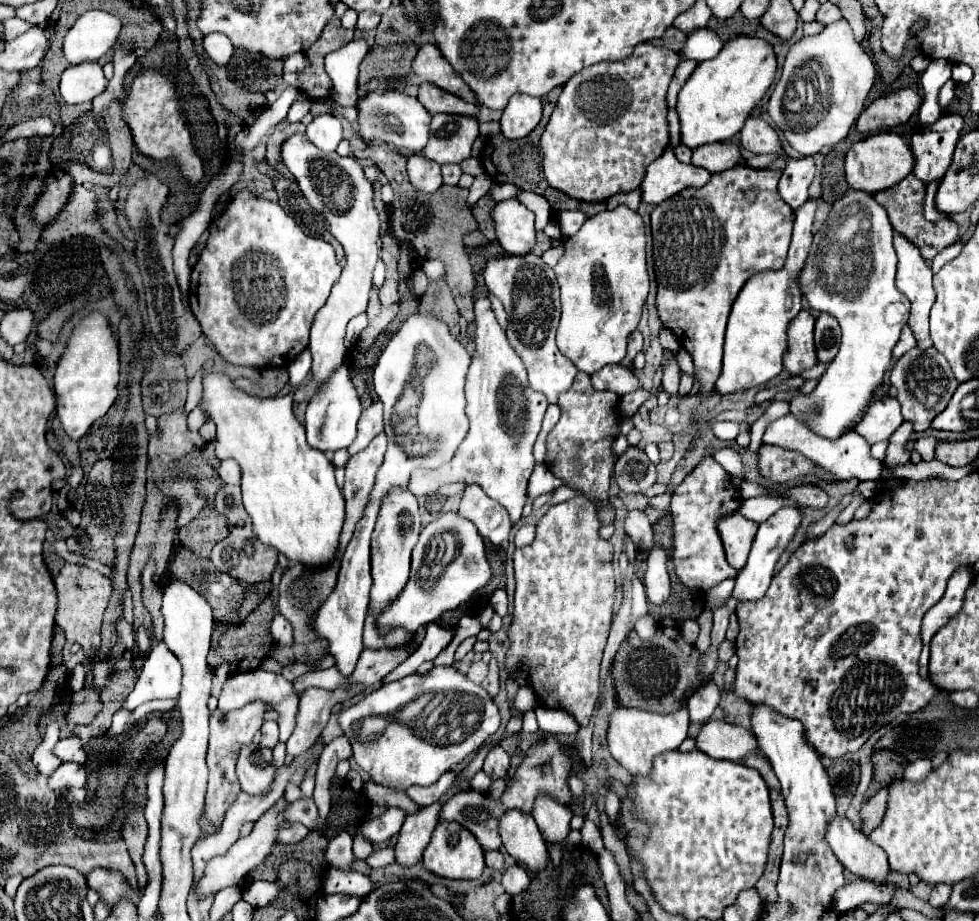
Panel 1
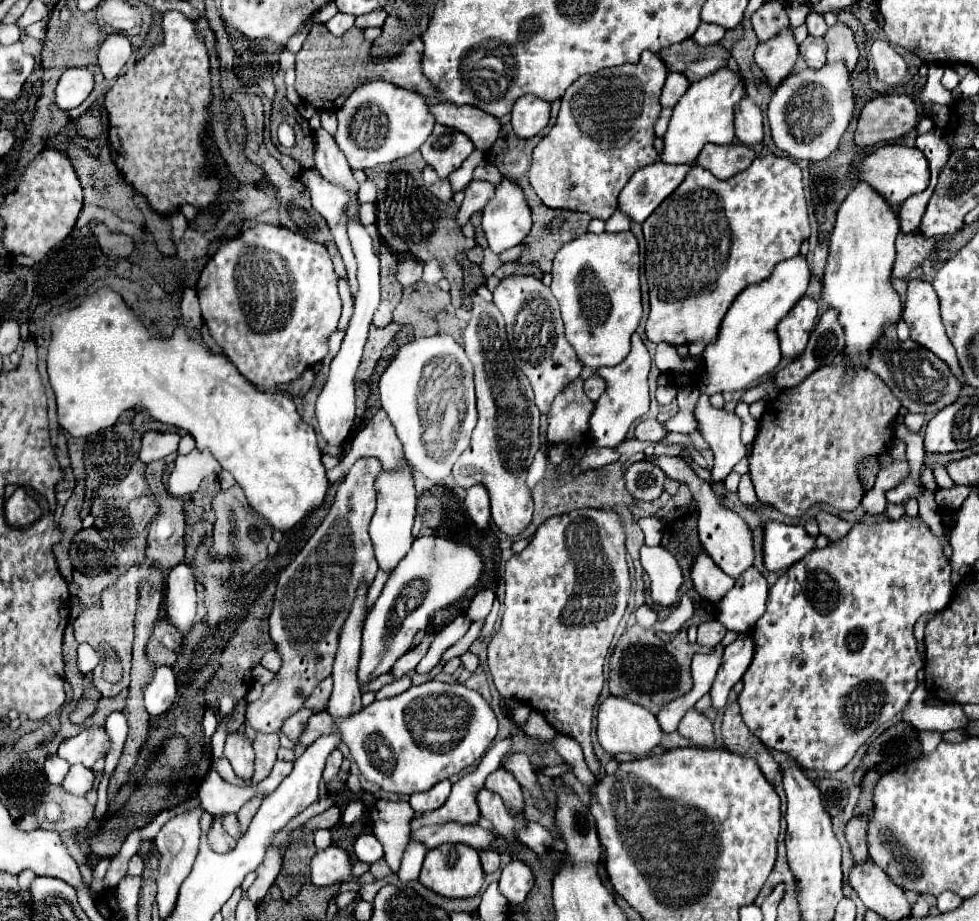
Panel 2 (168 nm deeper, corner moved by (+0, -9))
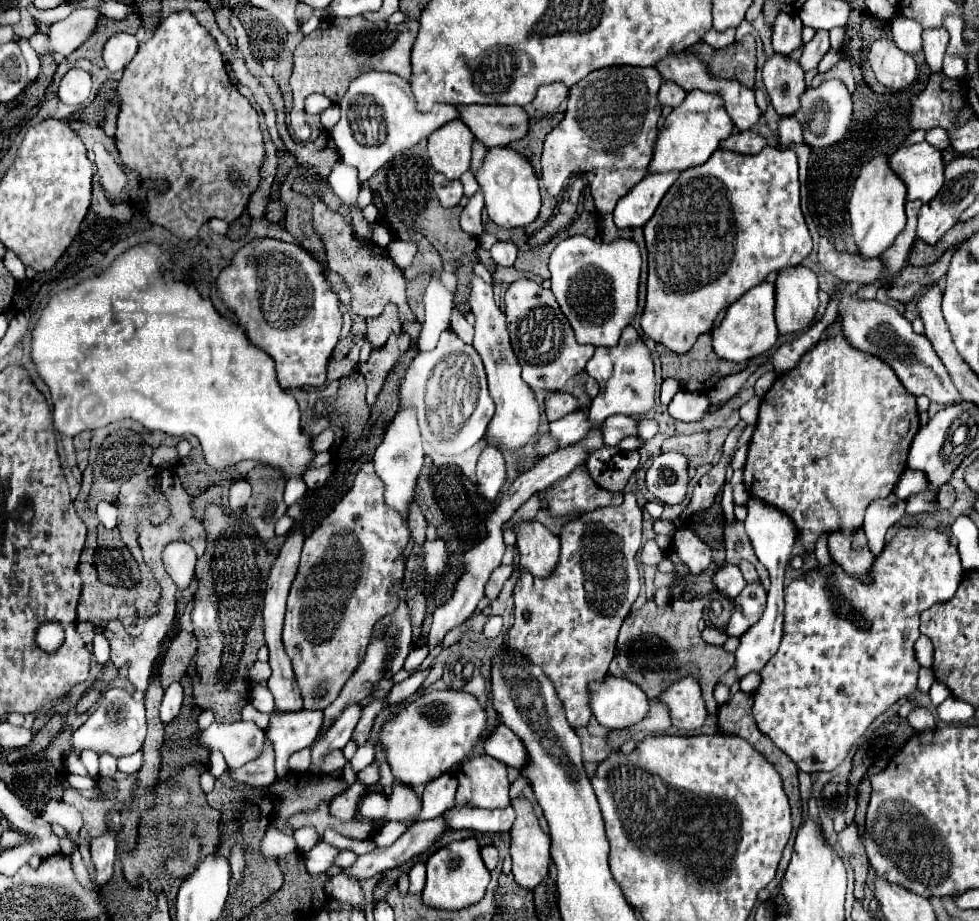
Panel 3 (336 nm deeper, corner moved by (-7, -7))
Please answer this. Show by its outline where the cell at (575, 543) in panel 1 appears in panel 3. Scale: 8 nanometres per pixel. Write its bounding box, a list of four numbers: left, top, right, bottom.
[507,492,643,728]

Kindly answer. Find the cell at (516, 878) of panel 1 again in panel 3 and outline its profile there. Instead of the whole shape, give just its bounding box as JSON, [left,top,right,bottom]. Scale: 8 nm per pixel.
[511,796,551,888]

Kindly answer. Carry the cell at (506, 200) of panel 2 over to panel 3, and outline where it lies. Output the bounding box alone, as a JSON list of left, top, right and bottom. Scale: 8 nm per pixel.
[475,146,541,228]

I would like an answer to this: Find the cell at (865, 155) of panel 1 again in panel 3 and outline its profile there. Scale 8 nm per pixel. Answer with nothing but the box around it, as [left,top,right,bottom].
[889,142,943,202]

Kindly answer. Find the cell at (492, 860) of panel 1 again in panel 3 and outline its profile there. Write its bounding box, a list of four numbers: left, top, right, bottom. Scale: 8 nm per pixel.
[481,846,499,870]

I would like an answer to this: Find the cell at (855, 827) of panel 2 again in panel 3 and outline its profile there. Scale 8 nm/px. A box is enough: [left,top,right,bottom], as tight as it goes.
[839,824,869,902]

